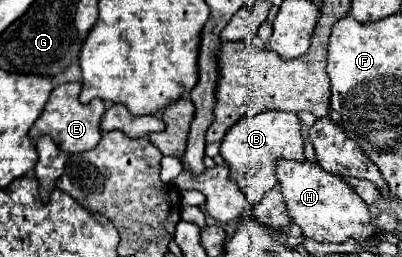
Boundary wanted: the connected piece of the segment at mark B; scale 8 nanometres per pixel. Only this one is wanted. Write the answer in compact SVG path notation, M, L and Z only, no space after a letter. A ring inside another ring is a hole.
M260 112L256 116L248 116L236 120L234 126L226 132L220 142L220 156L230 168L230 178L240 186L246 200L256 206L264 194L276 186L276 160L304 160L304 142L300 136L300 120L292 112Z

